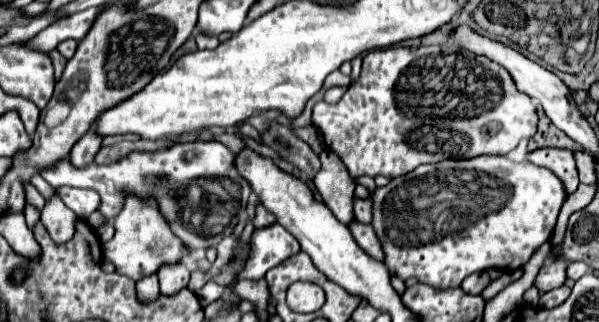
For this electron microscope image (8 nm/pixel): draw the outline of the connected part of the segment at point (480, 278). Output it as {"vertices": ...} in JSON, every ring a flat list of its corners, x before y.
{"vertices":[[484,271,484,273,474,273,472,277,466,277,466,279,464,279,462,289,464,289,466,293,480,295,480,293,482,293,482,289,484,289,488,283,490,283,490,277,488,277,488,273,486,273,486,271]]}

